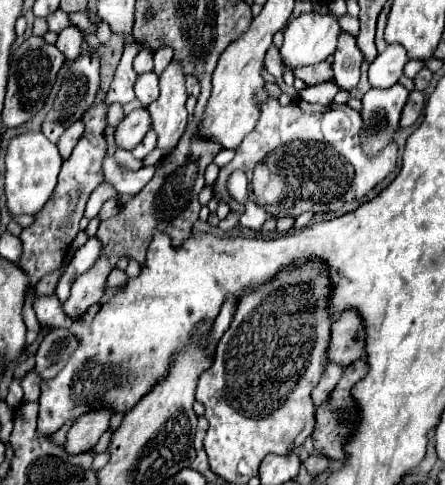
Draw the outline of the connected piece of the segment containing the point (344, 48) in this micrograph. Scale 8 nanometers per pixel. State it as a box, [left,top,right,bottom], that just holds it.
[332,32,364,90]

